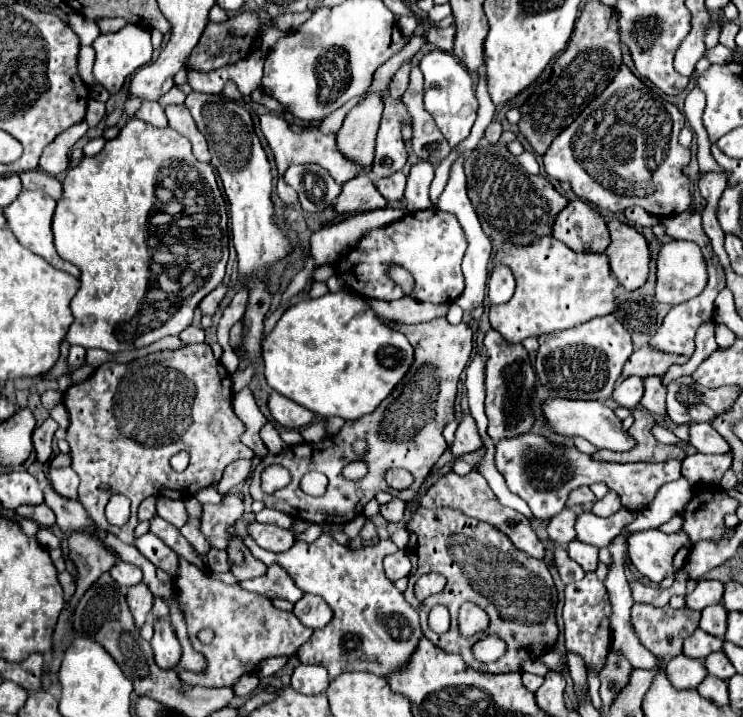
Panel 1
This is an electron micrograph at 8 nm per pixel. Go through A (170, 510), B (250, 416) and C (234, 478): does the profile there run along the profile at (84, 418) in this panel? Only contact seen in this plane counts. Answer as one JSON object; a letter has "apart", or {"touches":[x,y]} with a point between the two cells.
{"A":{"touches":[171,498]},"B":{"touches":[243,425]},"C":{"touches":[227,466]}}

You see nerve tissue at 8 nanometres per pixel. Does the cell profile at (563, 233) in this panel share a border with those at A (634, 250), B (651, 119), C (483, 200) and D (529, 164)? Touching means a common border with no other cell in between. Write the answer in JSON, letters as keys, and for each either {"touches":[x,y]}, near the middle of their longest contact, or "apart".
{"A":{"touches":[608,234]},"B":{"touches":[583,200]},"C":{"touches":[556,217]},"D":"apart"}

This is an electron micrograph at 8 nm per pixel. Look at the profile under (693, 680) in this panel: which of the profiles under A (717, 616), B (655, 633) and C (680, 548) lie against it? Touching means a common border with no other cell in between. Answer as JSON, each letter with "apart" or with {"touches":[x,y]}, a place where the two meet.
{"A":"apart","B":{"touches":[672,658]},"C":"apart"}

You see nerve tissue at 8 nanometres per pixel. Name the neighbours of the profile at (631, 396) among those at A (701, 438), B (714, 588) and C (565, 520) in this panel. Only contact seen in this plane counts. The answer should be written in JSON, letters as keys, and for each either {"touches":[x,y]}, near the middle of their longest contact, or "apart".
{"A":"apart","B":"apart","C":"apart"}

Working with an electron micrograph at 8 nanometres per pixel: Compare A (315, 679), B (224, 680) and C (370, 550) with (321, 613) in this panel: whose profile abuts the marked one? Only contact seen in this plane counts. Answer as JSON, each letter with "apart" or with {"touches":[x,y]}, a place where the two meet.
{"A":"apart","B":{"touches":[302,622]},"C":{"touches":[326,604]}}

